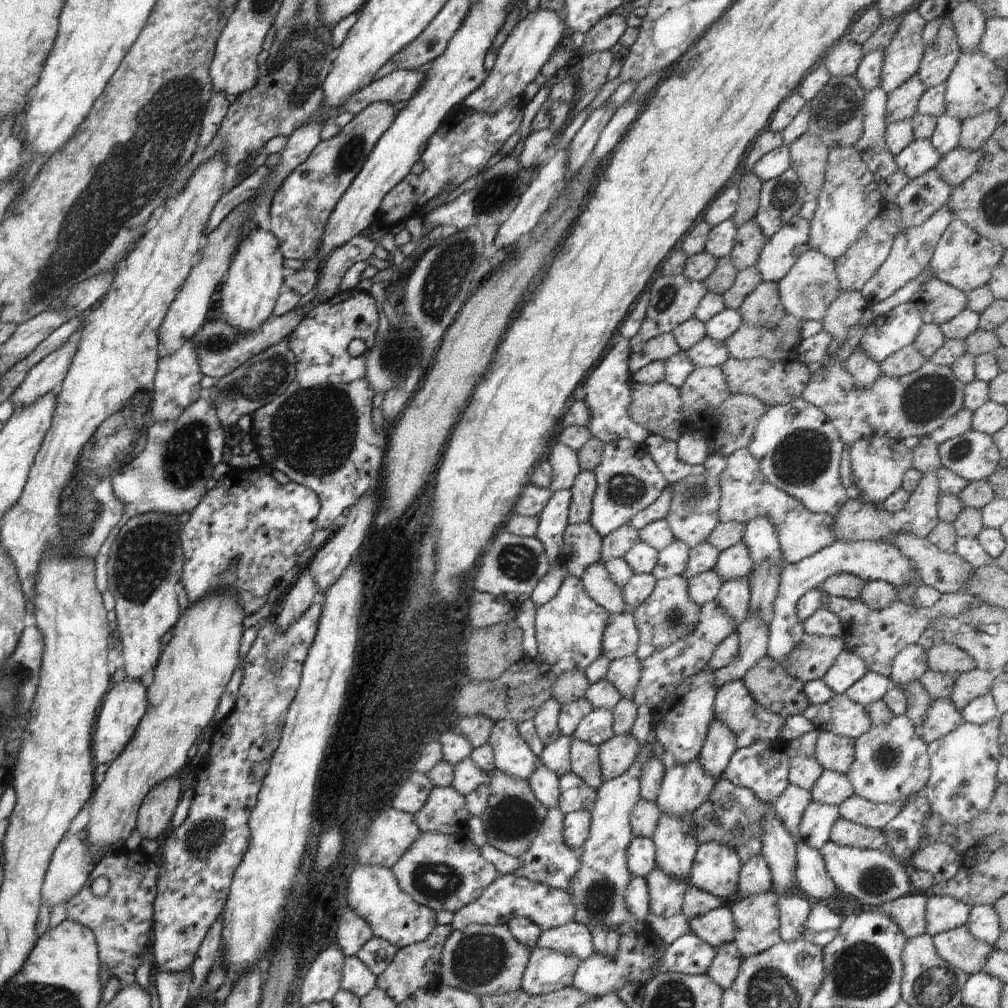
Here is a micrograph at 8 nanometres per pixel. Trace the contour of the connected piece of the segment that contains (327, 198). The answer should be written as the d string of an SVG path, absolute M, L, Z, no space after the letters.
M378 101L363 108L334 137L320 141L310 156L277 188L268 212L271 218L270 230L278 239L284 259L308 261L317 253L330 213L364 166L377 140L391 128L398 114L392 105Z

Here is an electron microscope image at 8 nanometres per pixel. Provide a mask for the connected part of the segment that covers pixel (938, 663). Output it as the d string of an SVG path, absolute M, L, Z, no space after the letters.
M940 642L927 651L927 668L957 677L959 674L974 670L977 664L974 659L956 645Z

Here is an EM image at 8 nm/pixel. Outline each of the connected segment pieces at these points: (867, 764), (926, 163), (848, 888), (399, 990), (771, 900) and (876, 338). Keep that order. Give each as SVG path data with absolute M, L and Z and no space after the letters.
M904 714L891 718L885 725L873 725L867 733L855 739L854 762L850 765L847 777L852 783L856 795L873 803L904 804L905 798L912 793L922 791L931 775L931 764L927 751L928 745L922 740L919 732L915 730L913 722Z
M914 139L895 159L900 170L912 180L936 167L941 157L929 140Z
M828 841L817 850L824 859L830 878L839 887L842 897L856 898L862 906L880 907L884 903L914 892L909 868L879 850L860 850Z
M451 924L436 925L428 938L401 949L398 949L394 960L377 976L377 987L399 1005L403 1000L412 996L416 990L428 986L429 982L439 977L441 968L441 952L446 939L454 932Z
M770 890L729 903L737 926L732 943L742 960L760 954L781 941L778 897L778 894Z
M908 301L889 310L885 314L884 320L886 322L881 326L876 326L874 322L870 324L866 328L865 333L860 337L858 348L856 348L856 350L866 354L866 356L873 358L878 364L886 360L888 356L894 354L897 350L911 345L924 324L917 301Z

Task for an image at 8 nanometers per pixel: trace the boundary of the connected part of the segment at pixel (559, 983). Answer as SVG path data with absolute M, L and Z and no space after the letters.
M534 946L522 975L521 989L531 995L545 995L570 987L581 962L574 955Z

